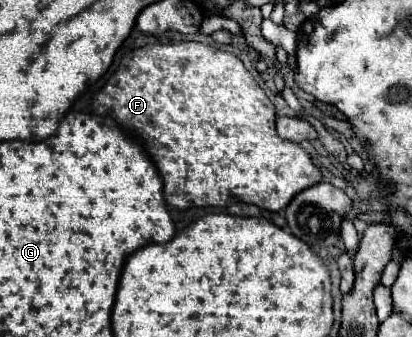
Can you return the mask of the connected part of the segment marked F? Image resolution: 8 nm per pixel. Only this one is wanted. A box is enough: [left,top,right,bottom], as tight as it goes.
[92,42,324,212]

